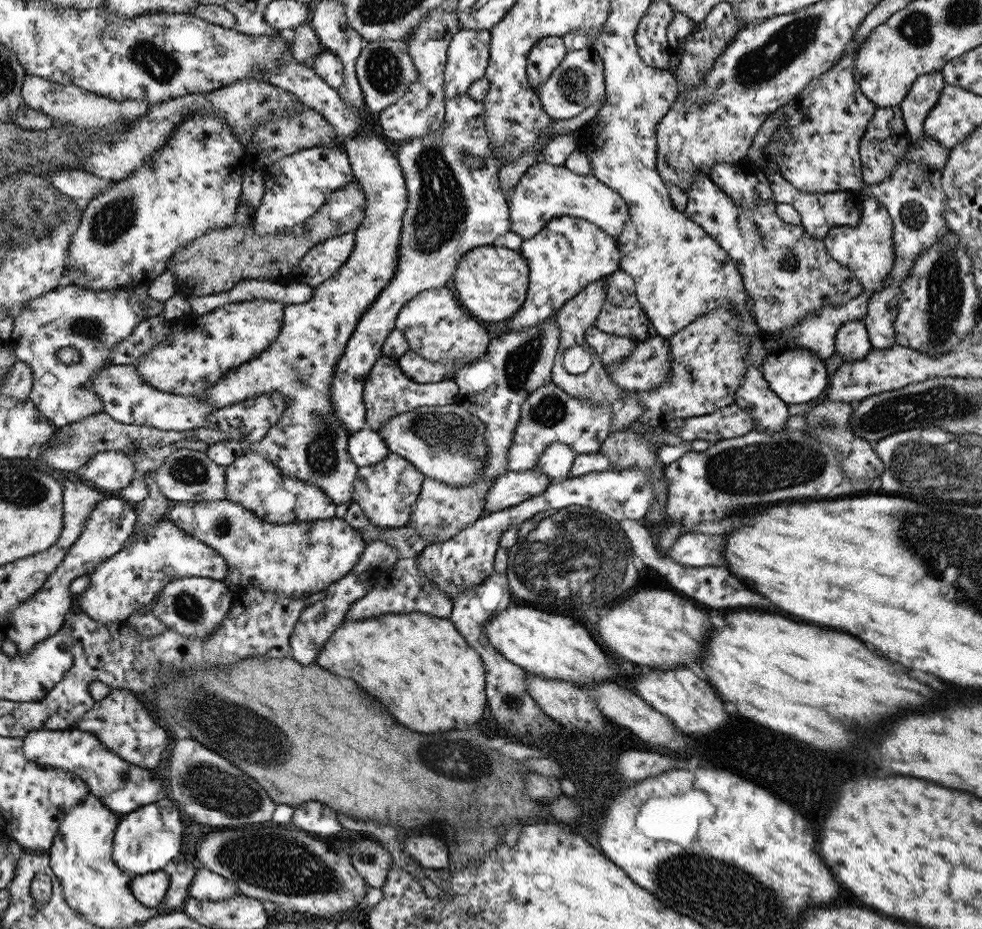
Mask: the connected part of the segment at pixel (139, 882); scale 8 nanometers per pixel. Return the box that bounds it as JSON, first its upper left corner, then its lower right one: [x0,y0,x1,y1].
[132,869,170,908]

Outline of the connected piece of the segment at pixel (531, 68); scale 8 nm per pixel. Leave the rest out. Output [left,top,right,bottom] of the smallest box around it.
[527,36,567,94]

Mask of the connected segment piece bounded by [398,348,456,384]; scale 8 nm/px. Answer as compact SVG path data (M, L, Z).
M412 349L398 359L402 372L412 380L422 384L426 382L440 382L456 374L453 364L430 363L422 356L416 355Z

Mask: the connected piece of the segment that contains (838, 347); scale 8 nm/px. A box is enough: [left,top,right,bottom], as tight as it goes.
[835,321,872,362]

